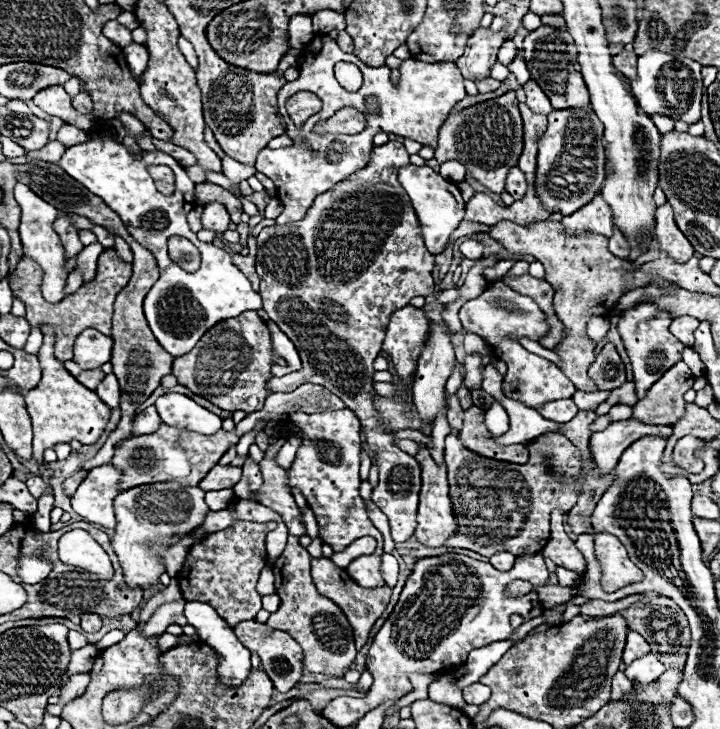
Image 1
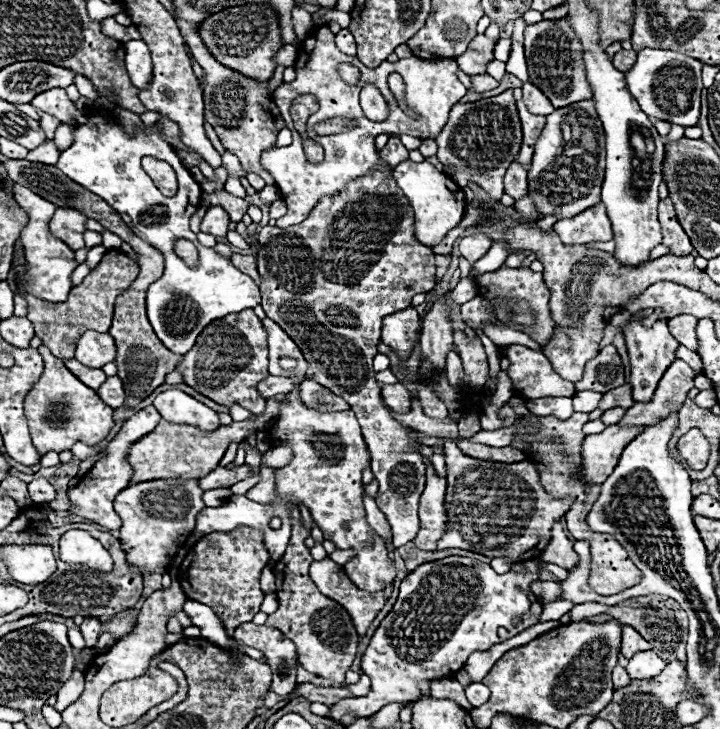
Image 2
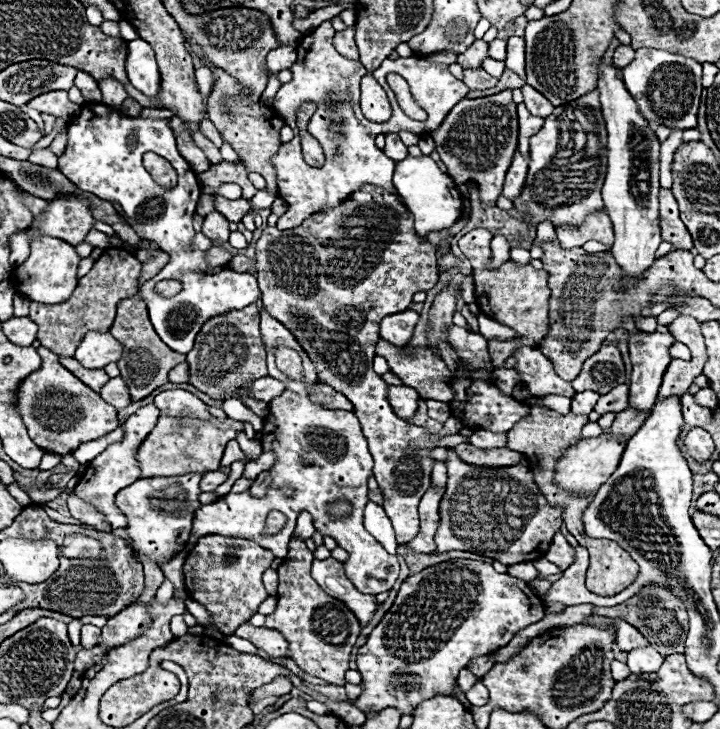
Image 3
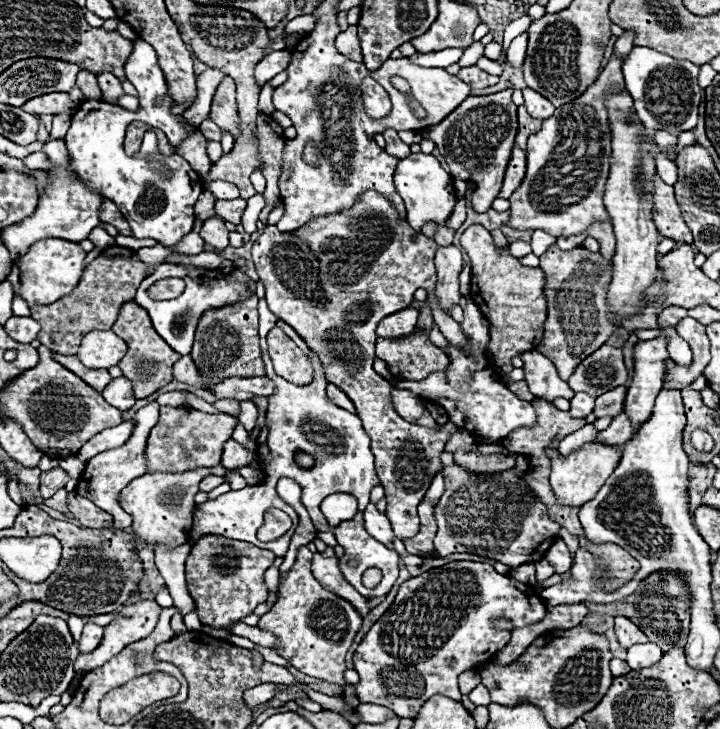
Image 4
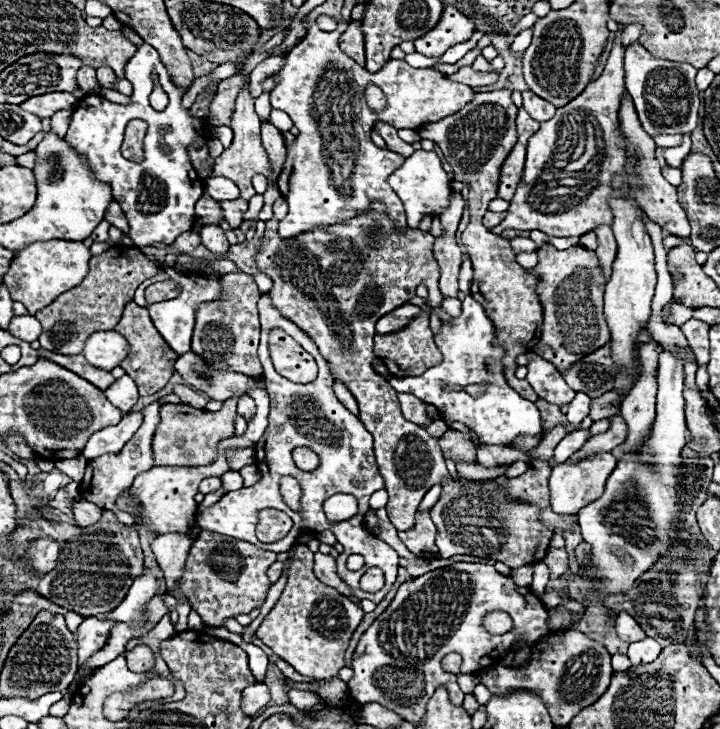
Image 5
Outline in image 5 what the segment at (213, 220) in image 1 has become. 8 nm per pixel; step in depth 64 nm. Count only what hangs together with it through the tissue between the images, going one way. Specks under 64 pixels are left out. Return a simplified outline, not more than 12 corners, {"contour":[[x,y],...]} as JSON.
{"contour":[[206,224],[198,234],[202,246],[224,256],[230,244],[218,224]]}

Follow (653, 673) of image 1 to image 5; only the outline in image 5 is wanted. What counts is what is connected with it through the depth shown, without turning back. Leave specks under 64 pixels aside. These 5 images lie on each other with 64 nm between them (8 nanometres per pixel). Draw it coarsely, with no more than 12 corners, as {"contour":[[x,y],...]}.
{"contour":[[654,638],[632,642],[632,666],[654,662],[662,646]]}

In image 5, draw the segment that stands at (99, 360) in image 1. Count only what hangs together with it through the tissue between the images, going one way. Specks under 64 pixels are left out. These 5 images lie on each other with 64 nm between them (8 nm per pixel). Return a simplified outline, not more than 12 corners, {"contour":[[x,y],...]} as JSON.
{"contour":[[94,332],[84,346],[86,360],[112,370],[130,354],[124,336]]}

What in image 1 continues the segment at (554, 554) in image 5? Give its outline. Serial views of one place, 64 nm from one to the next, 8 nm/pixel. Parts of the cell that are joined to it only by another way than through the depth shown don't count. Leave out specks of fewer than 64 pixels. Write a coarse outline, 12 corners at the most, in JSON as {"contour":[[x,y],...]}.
{"contour":[[560,510],[552,514],[549,550],[542,550],[566,570],[586,570],[582,554],[562,528]]}

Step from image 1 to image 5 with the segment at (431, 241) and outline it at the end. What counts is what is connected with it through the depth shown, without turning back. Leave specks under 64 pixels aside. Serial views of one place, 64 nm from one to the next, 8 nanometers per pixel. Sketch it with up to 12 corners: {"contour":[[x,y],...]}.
{"contour":[[416,150],[388,184],[400,196],[408,226],[440,216],[448,174],[434,152]]}

